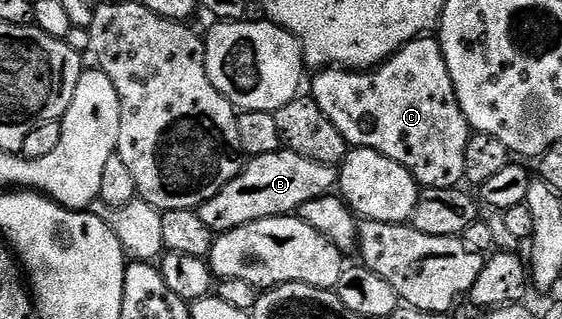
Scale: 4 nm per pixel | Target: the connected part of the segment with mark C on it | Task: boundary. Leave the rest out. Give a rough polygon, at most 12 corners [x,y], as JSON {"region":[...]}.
{"region":[[437,37],[309,93],[351,147],[463,185],[472,131]]}

